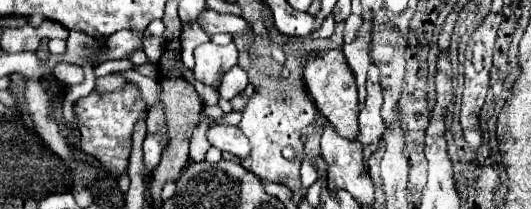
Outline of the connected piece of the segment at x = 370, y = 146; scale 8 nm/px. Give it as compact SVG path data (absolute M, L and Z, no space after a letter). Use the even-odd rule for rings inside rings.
M366 82L368 88L368 96L364 102L364 108L360 110L360 134L358 140L364 146L364 160L370 158L370 154L374 152L374 148L378 146L378 140L382 138L386 124L380 116L380 106L382 106L382 86L374 84L374 82Z

